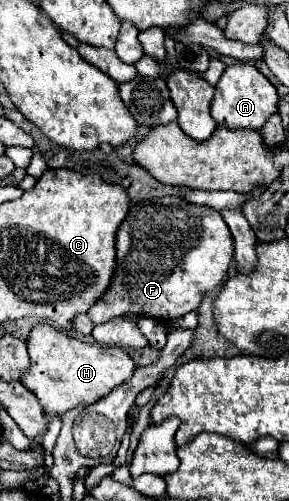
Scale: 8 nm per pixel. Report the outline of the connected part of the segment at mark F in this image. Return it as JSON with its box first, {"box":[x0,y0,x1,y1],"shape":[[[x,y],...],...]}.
{"box":[88,196,234,324],"shape":[[[176,196],[134,204],[130,206],[128,216],[116,232],[116,268],[112,282],[100,296],[98,304],[88,310],[88,316],[94,324],[102,324],[126,314],[150,316],[156,320],[182,318],[184,314],[198,310],[202,296],[208,290],[214,290],[222,284],[222,280],[226,278],[226,270],[230,268],[232,254],[234,246],[230,230],[222,220],[220,212],[206,206],[190,204],[186,200],[178,200]]]}

